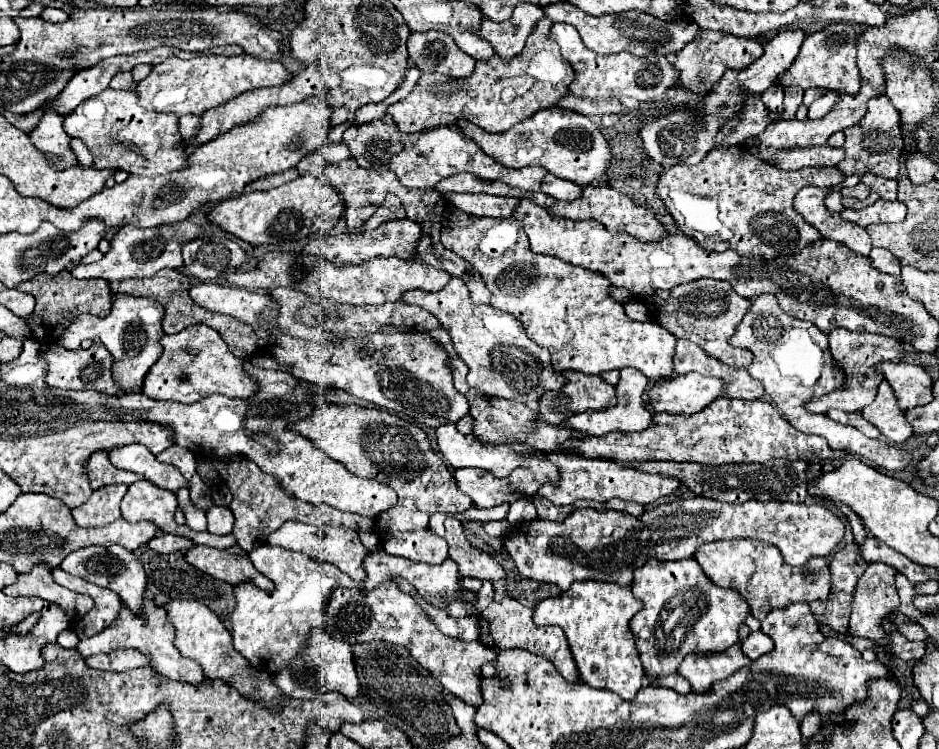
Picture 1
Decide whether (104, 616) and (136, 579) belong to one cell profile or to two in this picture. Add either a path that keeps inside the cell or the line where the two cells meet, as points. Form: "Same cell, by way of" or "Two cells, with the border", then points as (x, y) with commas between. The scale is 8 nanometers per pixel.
Two cells, with the border (60, 567), (68, 574), (82, 577), (84, 580), (96, 584), (96, 586), (108, 588), (108, 590), (115, 592), (122, 599), (123, 605)

